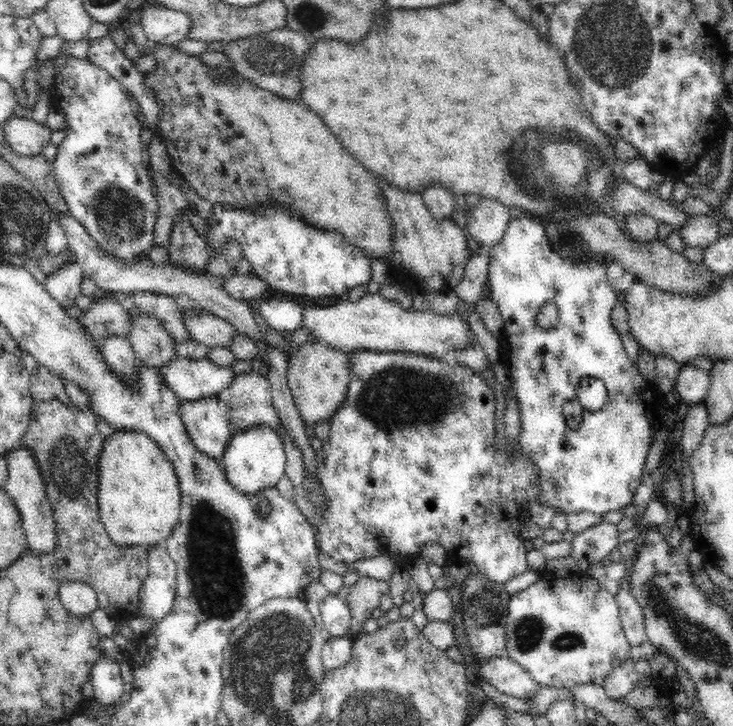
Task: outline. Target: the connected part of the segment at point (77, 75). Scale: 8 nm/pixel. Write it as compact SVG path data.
M59 52L52 58L52 62L55 66L53 88L60 100L55 108L64 114L66 128L63 129L65 135L58 146L58 156L51 162L51 175L59 183L68 210L71 210L70 216L84 226L104 252L126 262L144 257L144 252L153 247L158 201L152 191L149 166L144 165L142 161L142 127L135 109L130 105L127 91L108 71L92 64L86 58L66 57Z

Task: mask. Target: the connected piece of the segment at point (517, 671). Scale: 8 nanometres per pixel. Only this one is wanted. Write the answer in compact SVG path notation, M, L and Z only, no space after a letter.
M508 656L480 660L479 673L484 681L495 686L500 692L516 698L534 697L541 687L523 666Z

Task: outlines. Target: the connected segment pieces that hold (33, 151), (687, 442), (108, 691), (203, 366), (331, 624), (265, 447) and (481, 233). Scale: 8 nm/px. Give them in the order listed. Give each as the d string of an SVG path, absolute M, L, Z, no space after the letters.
M30 116L12 117L3 124L3 133L10 147L18 155L38 156L50 144L51 130L48 125L34 121Z
M700 402L690 406L683 426L680 443L682 444L682 454L689 461L693 451L700 445L704 430L708 428L708 412L704 403Z
M102 654L95 665L92 665L90 684L93 686L93 698L99 704L117 704L122 693L128 689L120 675L121 662Z
M178 357L160 367L164 383L172 389L180 401L208 400L217 397L232 386L234 372L220 368L209 359L188 360Z
M328 594L319 603L322 625L325 635L331 637L344 637L350 629L351 609L348 603L343 603L336 594Z
M260 426L246 431L232 433L227 449L220 458L223 471L227 475L228 483L236 488L242 495L254 495L258 492L276 487L278 482L286 475L286 453L284 445L274 429Z
M480 198L466 212L465 232L481 245L493 247L504 236L510 219L510 207L502 202Z

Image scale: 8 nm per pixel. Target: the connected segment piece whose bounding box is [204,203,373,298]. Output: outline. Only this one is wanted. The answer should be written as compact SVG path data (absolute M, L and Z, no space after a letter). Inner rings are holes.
M212 203L212 214L204 222L208 227L204 238L208 248L220 254L224 242L238 242L243 250L242 256L246 257L255 273L274 290L309 298L324 298L346 294L355 286L367 285L373 279L370 259L361 248L352 246L339 232L312 226L302 217L296 218L292 209L272 210L272 206L264 206L264 210L256 209L256 214L252 214L252 209L232 209L232 205Z

